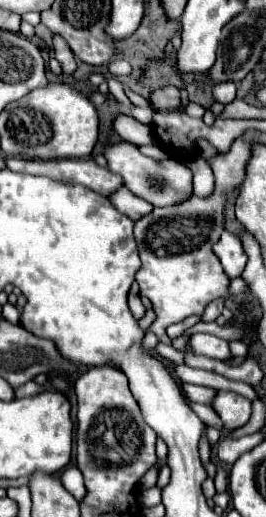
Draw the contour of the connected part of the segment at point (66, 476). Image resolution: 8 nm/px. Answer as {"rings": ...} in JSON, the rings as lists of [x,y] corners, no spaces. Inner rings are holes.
{"rings":[[[66,467],[66,471],[62,473],[62,485],[64,485],[64,489],[68,489],[70,495],[74,495],[76,501],[82,501],[86,497],[84,479],[76,467]]]}

